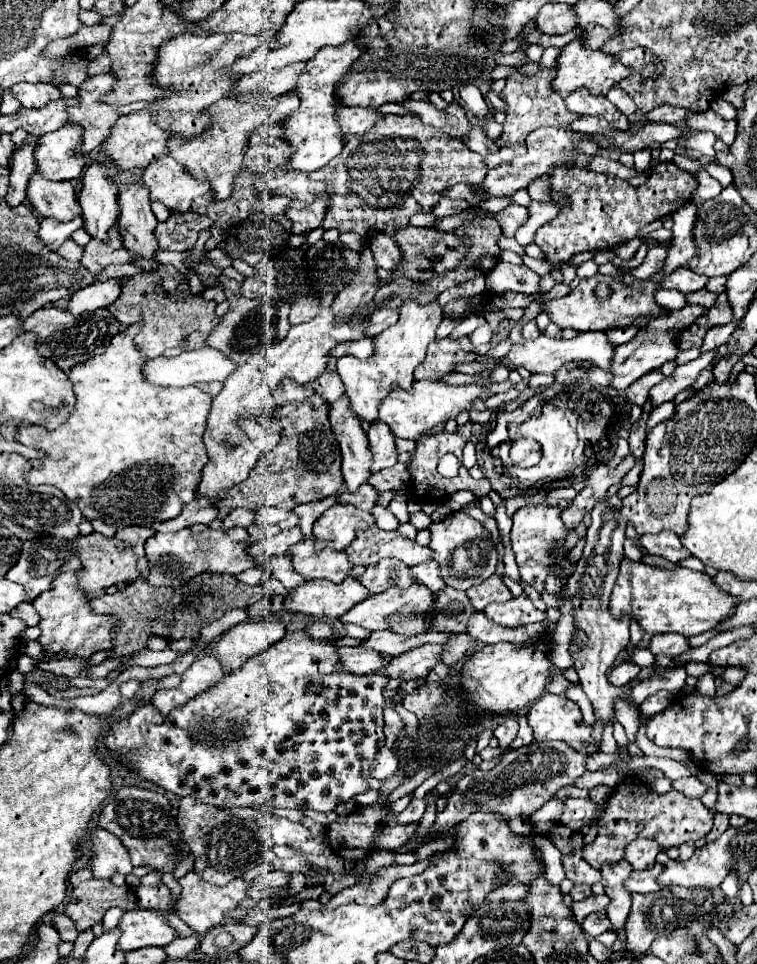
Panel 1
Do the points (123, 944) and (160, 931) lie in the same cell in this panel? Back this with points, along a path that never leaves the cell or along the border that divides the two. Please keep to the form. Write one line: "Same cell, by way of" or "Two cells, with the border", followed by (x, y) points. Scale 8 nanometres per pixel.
Same cell, by way of (132, 935)

